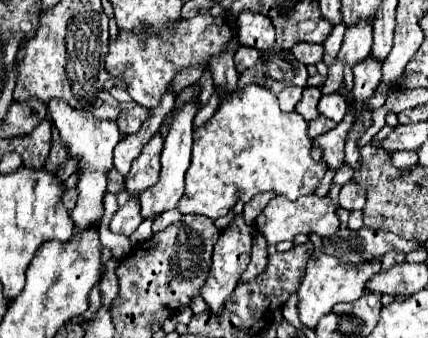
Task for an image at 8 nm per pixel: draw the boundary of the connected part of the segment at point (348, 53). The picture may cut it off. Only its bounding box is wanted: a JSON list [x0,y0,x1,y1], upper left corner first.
[338,22,372,68]

